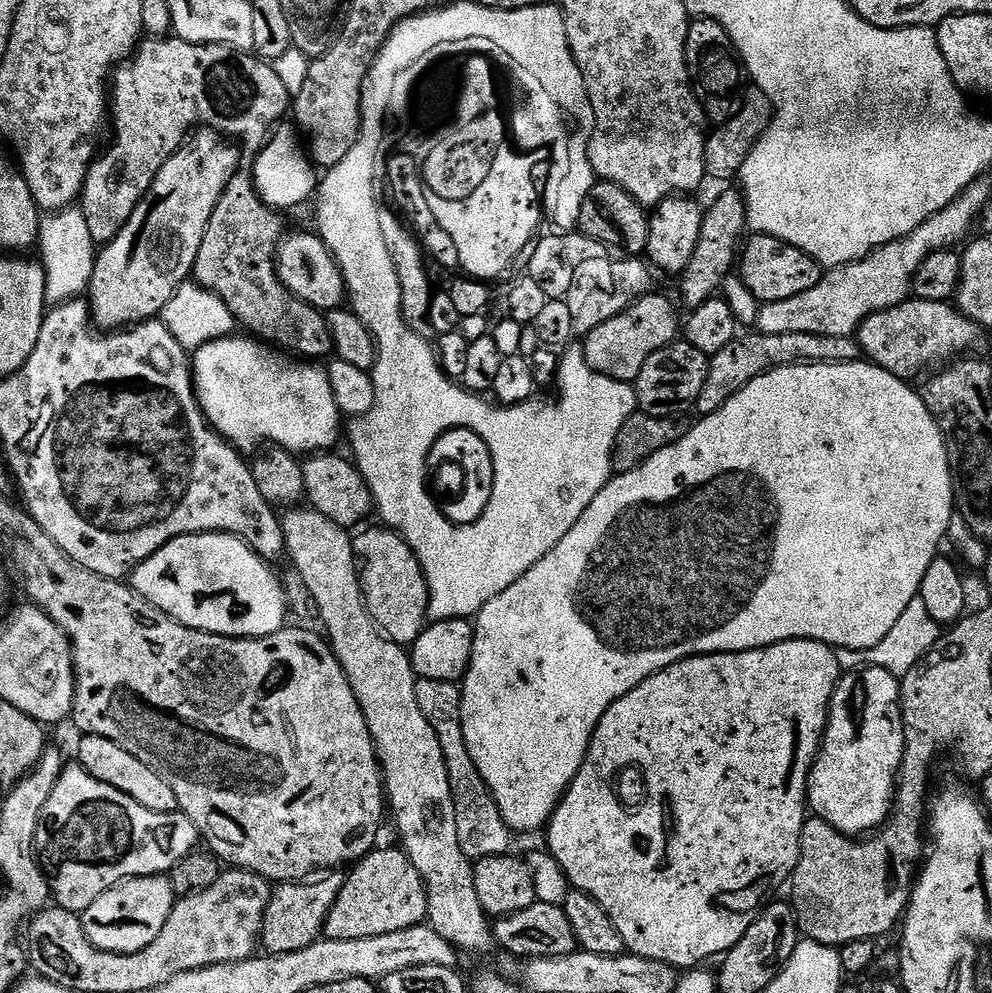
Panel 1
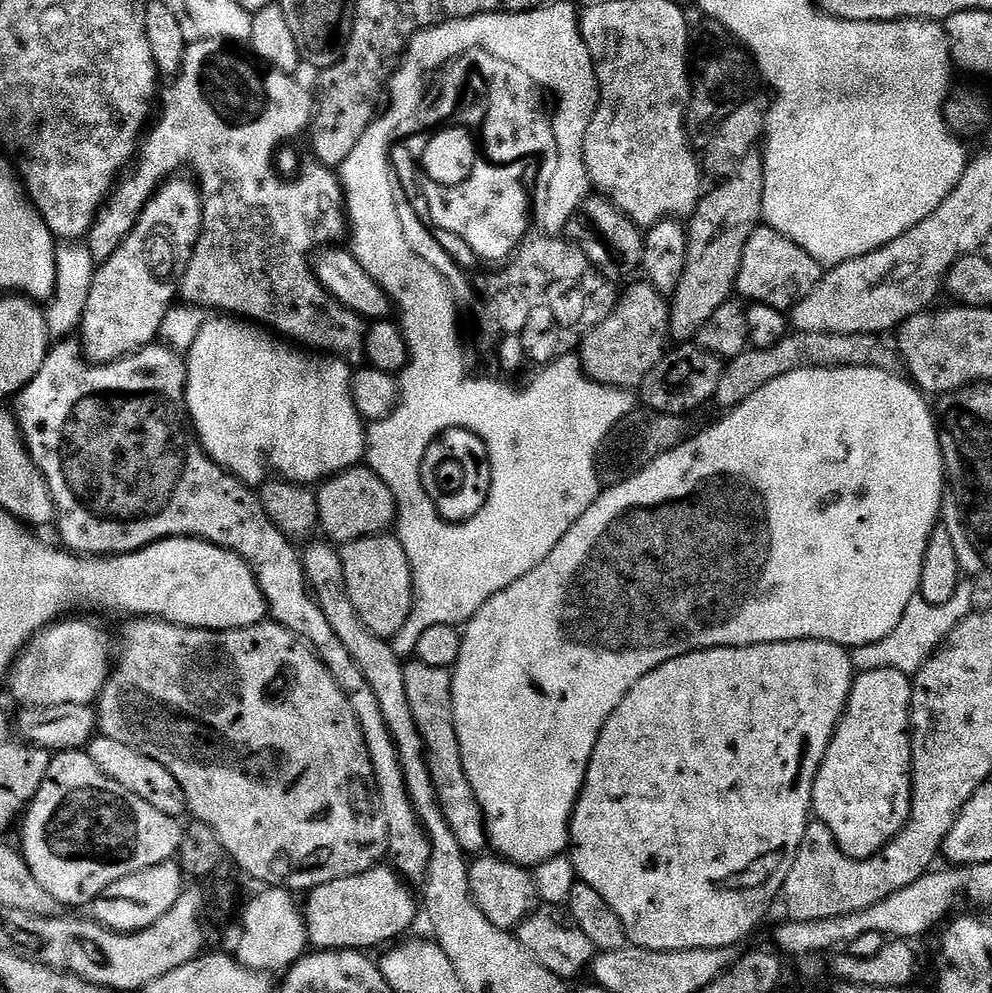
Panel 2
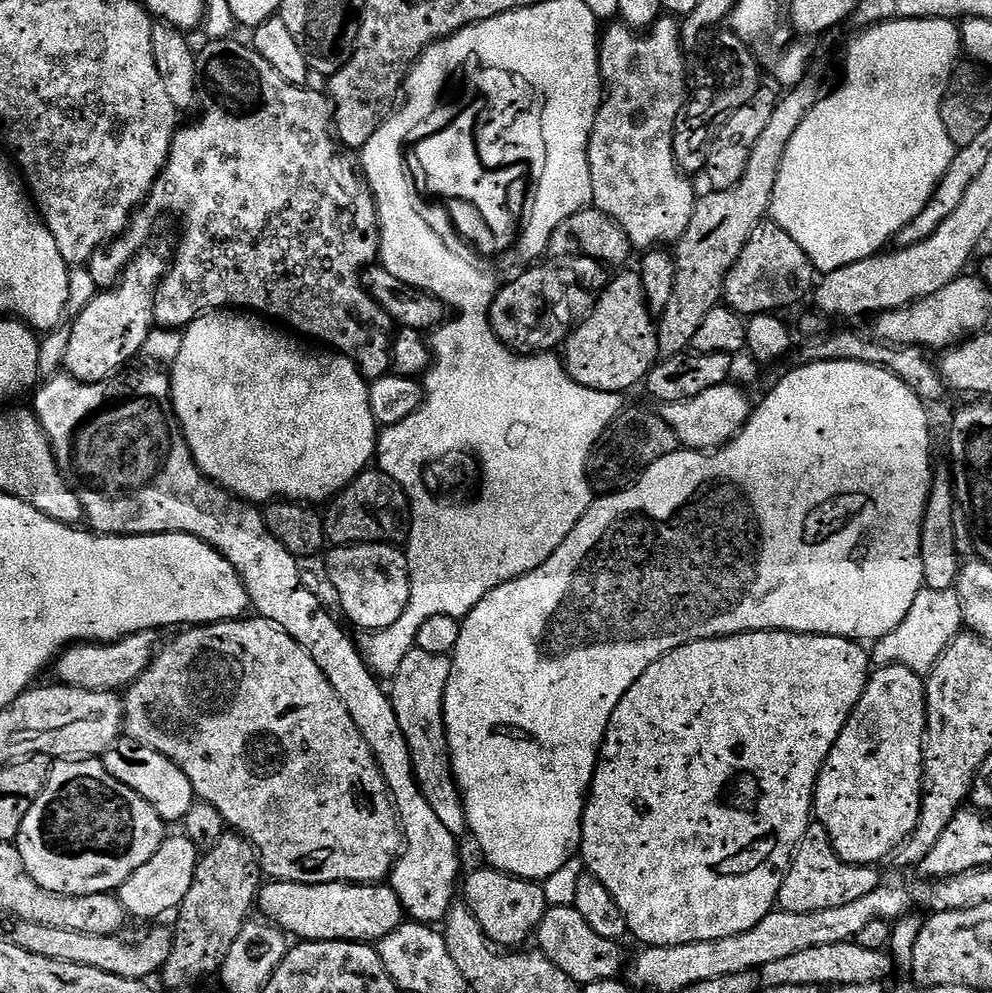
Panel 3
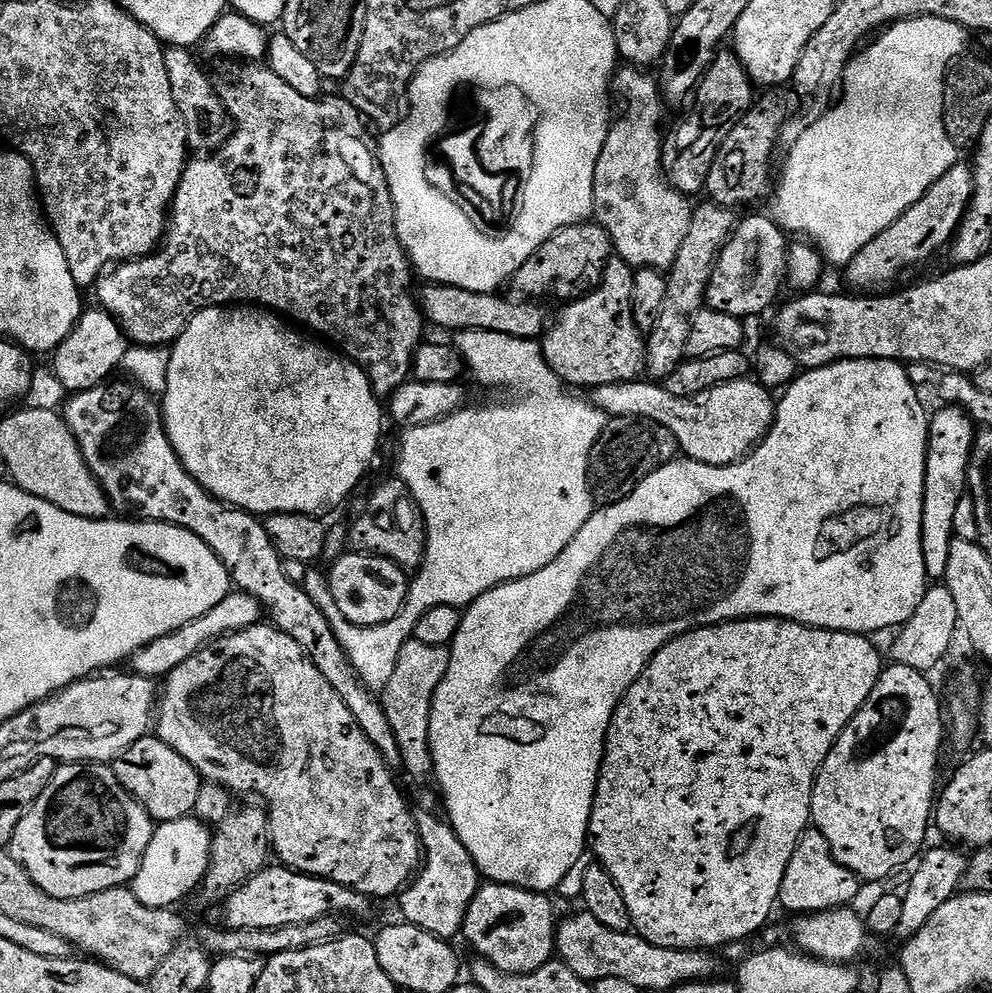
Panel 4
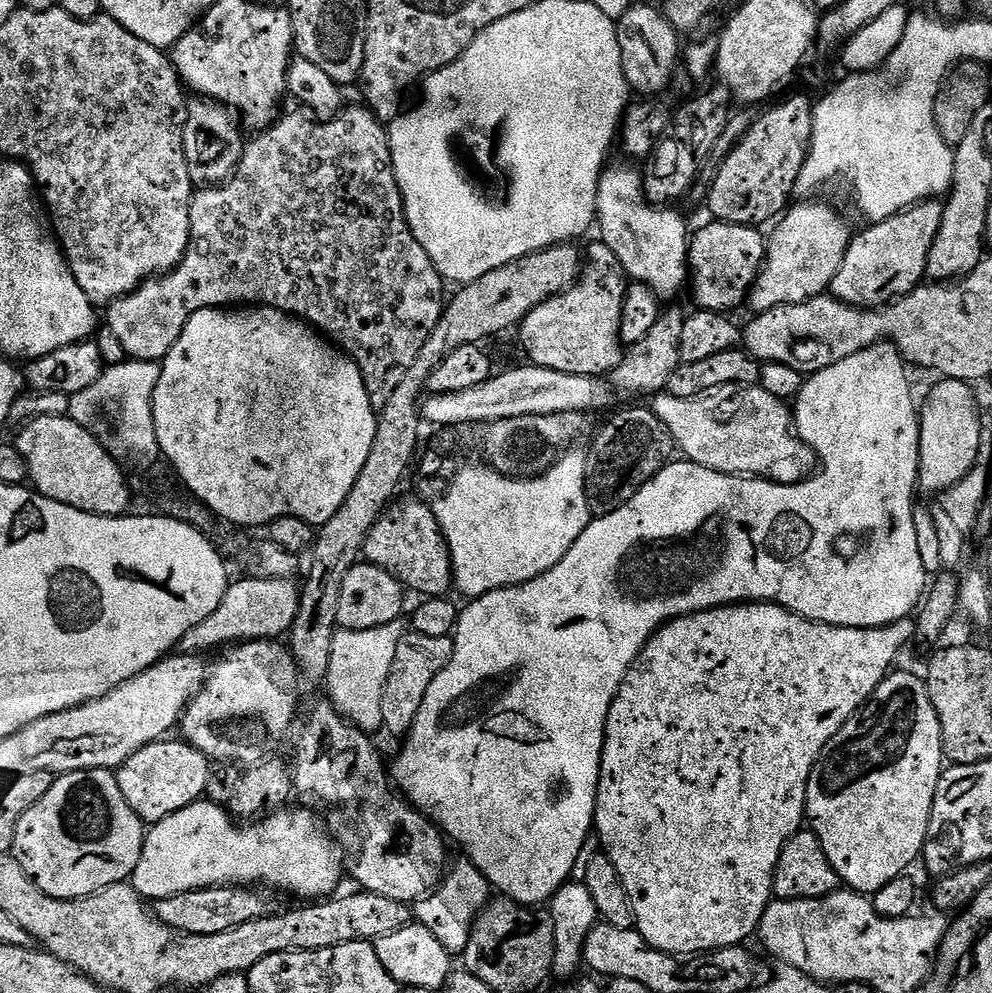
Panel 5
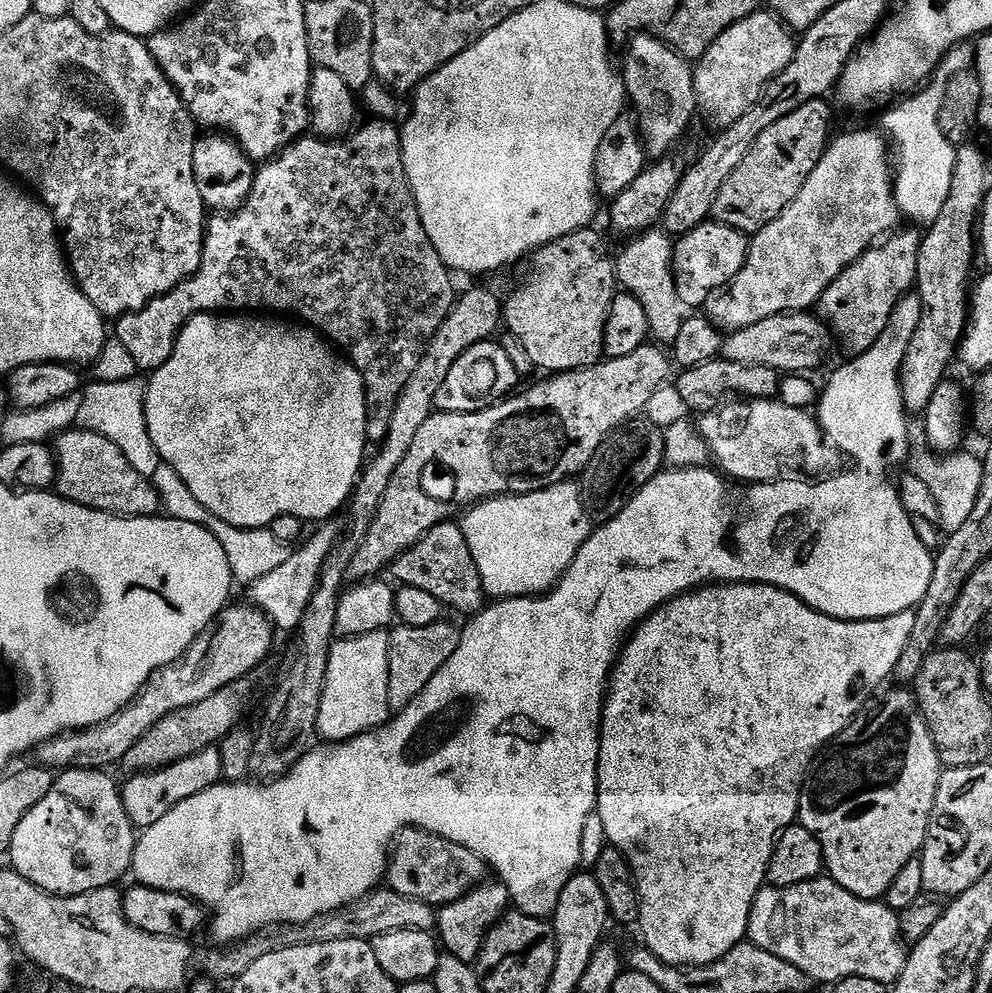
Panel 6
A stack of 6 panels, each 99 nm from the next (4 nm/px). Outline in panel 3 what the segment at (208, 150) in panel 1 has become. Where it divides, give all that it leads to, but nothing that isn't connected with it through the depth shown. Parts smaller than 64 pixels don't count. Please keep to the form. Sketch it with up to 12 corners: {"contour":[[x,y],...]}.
{"contour":[[164,244],[141,248],[70,324],[62,365],[117,375],[152,333]]}

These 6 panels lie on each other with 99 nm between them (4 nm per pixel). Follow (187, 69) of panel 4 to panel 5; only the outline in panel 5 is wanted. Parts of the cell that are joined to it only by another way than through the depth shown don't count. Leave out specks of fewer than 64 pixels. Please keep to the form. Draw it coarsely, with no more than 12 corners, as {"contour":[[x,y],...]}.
{"contour":[[189,99],[184,153],[193,185],[232,178],[246,147],[237,117]]}

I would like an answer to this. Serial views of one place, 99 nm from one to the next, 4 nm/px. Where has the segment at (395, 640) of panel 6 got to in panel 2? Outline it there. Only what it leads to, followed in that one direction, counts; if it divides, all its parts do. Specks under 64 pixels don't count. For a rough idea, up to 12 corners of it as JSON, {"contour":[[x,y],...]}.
{"contour":[[404,664],[442,814],[464,853],[490,844],[454,726],[451,671]]}

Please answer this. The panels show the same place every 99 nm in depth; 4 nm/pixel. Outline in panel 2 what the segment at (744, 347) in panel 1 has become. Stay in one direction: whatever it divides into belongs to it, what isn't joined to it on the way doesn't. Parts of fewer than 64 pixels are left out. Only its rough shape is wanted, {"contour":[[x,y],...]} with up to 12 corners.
{"contour":[[789,331],[724,364],[714,404],[736,408],[774,378],[807,368],[902,361],[876,334]]}

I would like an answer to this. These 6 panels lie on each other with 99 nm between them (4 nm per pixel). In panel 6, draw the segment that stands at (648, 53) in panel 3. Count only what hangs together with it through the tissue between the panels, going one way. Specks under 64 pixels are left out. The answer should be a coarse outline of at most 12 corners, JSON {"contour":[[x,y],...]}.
{"contour":[[639,233],[615,257],[619,287],[646,310],[648,335],[671,346],[686,309],[673,237]]}

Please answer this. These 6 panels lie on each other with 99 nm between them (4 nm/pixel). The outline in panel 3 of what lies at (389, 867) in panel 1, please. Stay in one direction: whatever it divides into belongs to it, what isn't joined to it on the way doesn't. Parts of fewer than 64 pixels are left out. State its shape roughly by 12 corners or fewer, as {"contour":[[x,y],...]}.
{"contour":[[274,880],[258,912],[300,942],[379,942],[405,923],[387,883]]}

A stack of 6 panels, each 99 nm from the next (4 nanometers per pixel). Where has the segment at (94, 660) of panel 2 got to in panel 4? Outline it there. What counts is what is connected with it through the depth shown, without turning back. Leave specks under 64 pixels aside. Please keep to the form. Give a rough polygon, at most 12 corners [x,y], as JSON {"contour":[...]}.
{"contour":[[239,590],[135,652],[131,671],[166,678],[186,658],[261,623]]}

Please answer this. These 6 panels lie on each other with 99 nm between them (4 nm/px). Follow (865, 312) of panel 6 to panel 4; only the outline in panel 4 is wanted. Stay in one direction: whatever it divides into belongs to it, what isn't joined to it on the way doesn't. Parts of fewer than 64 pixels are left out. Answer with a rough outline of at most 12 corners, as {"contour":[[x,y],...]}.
{"contour":[[957,162],[846,265],[884,290],[956,235],[974,192]]}

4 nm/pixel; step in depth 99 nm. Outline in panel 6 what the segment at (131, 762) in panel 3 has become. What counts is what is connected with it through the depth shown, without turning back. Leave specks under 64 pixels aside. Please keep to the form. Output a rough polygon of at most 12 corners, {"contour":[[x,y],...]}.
{"contour":[[213,746],[129,775],[120,797],[137,830],[221,783]]}

